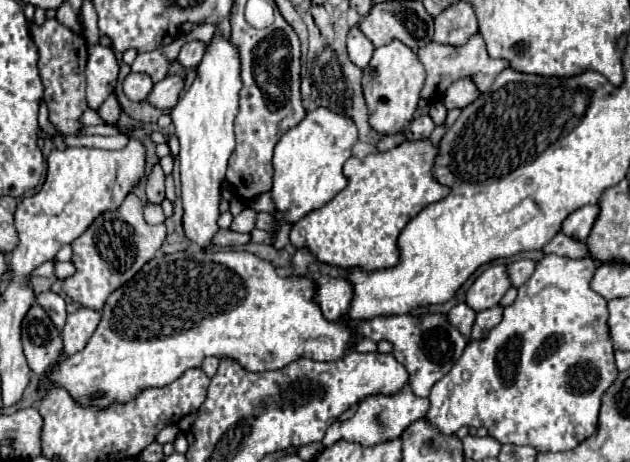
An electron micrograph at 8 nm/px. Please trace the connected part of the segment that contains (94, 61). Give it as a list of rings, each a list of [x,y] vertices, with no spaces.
[[[103,44],[91,46],[85,74],[87,74],[87,102],[89,108],[97,110],[115,90],[117,84],[119,62],[115,58],[113,48]]]

